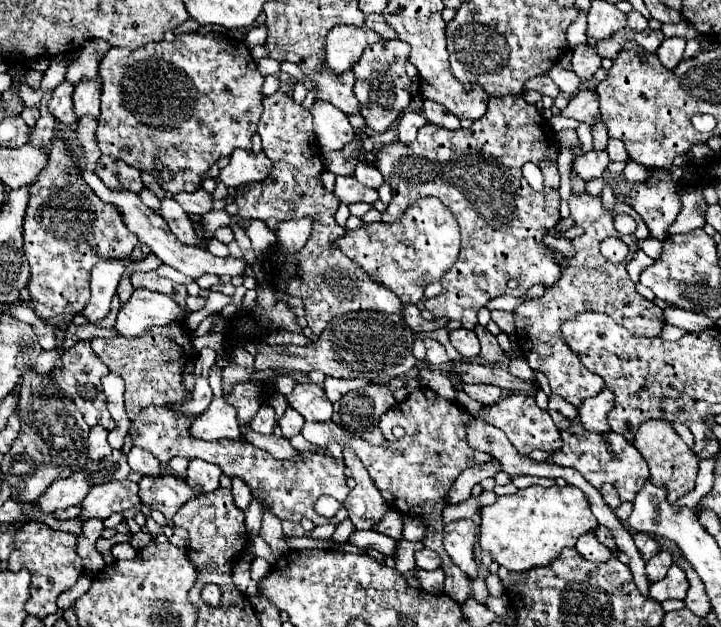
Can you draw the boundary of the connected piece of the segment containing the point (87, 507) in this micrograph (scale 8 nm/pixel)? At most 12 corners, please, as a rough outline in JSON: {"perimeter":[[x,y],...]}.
{"perimeter":[[130,478],[98,484],[82,500],[82,520],[138,506]]}

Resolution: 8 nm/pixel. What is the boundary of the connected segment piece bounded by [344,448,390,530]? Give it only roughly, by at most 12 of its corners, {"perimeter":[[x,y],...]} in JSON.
{"perimeter":[[350,448],[356,488],[344,502],[358,530],[376,530],[390,508]]}

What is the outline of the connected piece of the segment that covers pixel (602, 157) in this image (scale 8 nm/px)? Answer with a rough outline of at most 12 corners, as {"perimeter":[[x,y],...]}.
{"perimeter":[[588,150],[574,158],[572,170],[584,180],[602,178],[608,152]]}

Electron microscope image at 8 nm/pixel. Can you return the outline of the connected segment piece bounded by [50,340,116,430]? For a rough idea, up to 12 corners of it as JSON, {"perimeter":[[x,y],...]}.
{"perimeter":[[88,340],[62,354],[56,384],[88,426],[112,430],[102,376]]}

